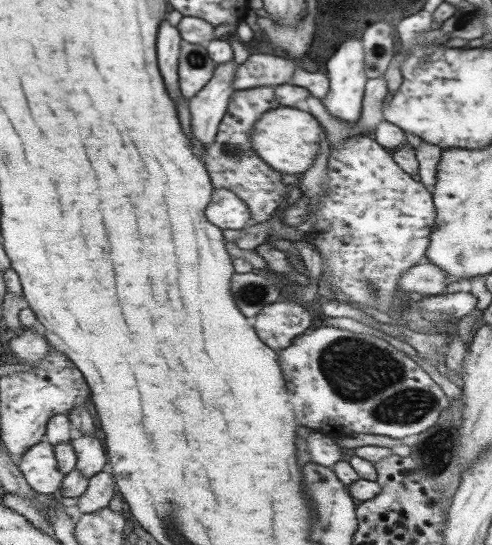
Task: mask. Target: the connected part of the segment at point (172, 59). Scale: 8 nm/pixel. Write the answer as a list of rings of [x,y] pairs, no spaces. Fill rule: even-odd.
[[[165,19],[161,26],[160,39],[158,40],[159,51],[161,51],[161,69],[169,91],[173,93],[173,99],[187,99],[182,92],[182,83],[180,80],[180,63],[183,53],[182,31],[180,26],[171,25],[169,19]]]

